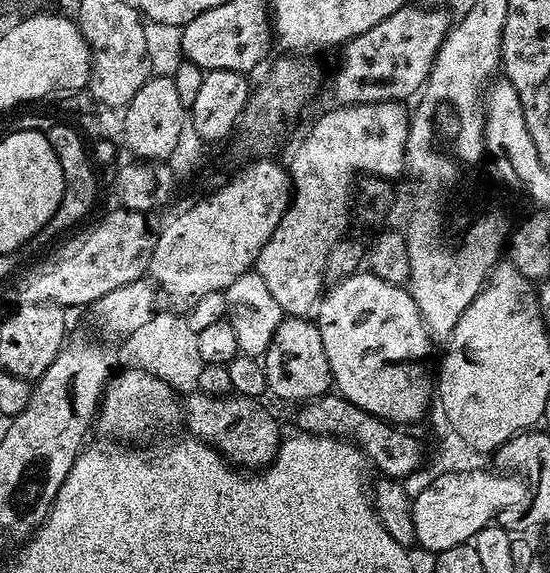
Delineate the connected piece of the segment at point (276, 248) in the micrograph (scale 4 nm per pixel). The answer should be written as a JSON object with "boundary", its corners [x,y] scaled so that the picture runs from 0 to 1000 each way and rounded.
{"boundary":[[[733,178],[718,180],[645,180],[635,187],[616,183],[602,188],[567,223],[560,229],[560,237],[547,246],[538,257],[538,265],[531,271],[531,291],[527,290],[527,346],[522,360],[516,363],[509,384],[491,414],[484,421],[484,428],[476,428],[476,442],[469,442],[462,469],[476,483],[476,490],[484,490],[484,497],[491,504],[491,511],[498,517],[498,525],[505,525],[505,532],[516,541],[518,551],[524,553],[553,553],[562,548],[576,534],[578,524],[584,520],[585,510],[591,506],[589,471],[593,469],[593,449],[600,442],[600,435],[611,424],[615,405],[611,394],[618,389],[618,373],[627,373],[629,354],[625,361],[625,346],[633,340],[633,318],[638,316],[640,305],[693,305],[695,311],[705,312],[711,305],[725,307],[735,293],[735,262],[738,260],[738,246],[742,244],[742,211],[745,194]]]}

